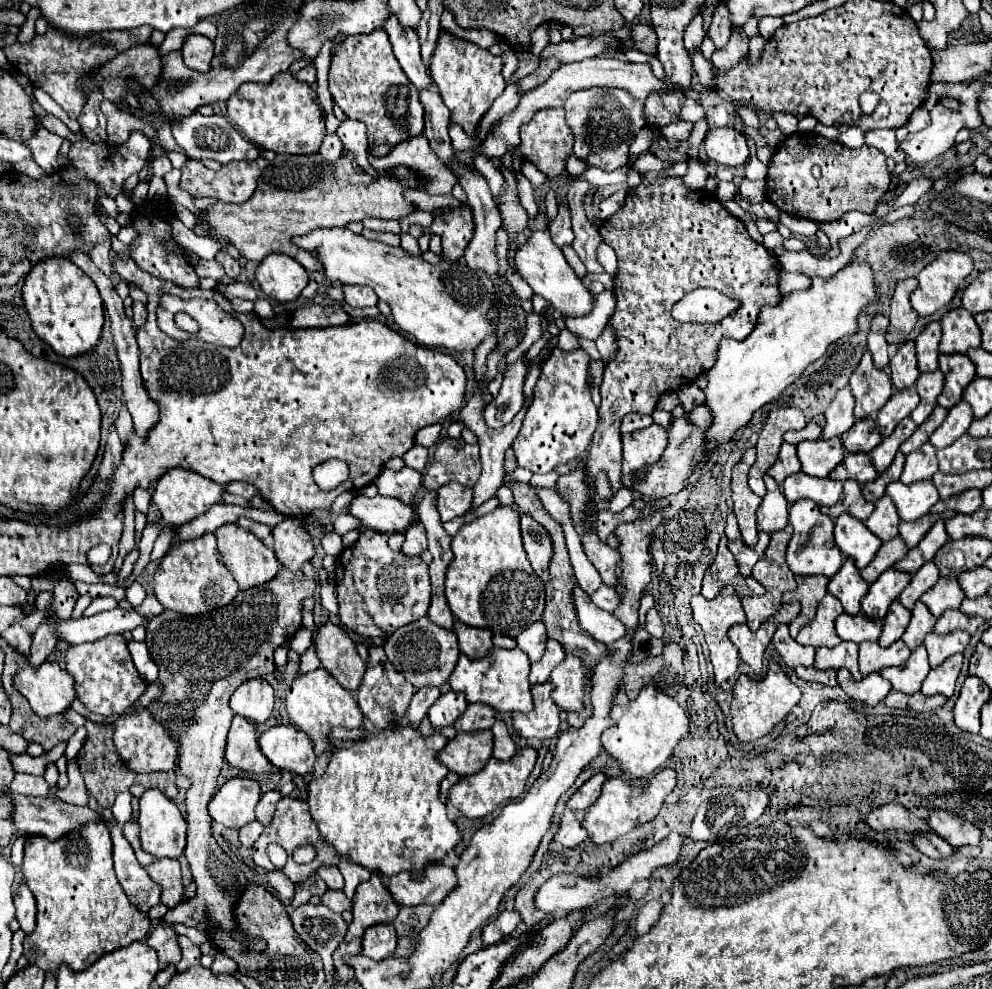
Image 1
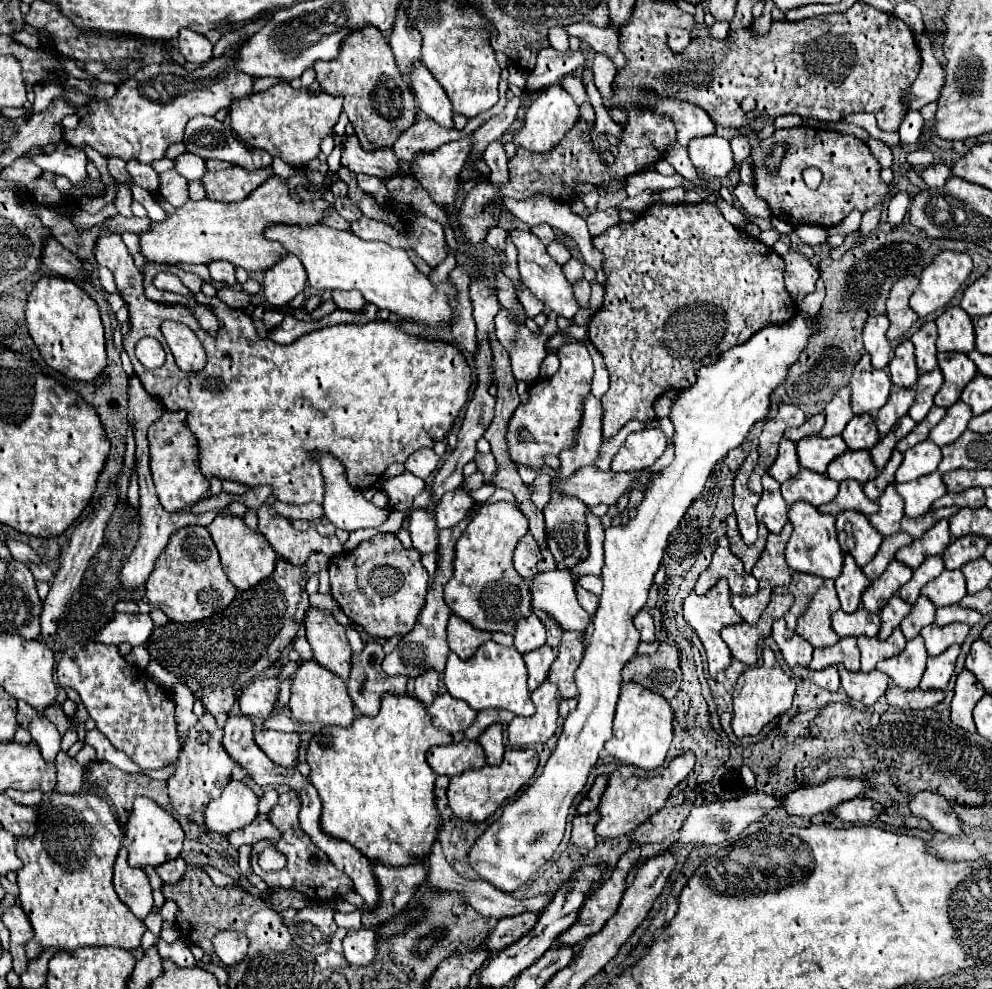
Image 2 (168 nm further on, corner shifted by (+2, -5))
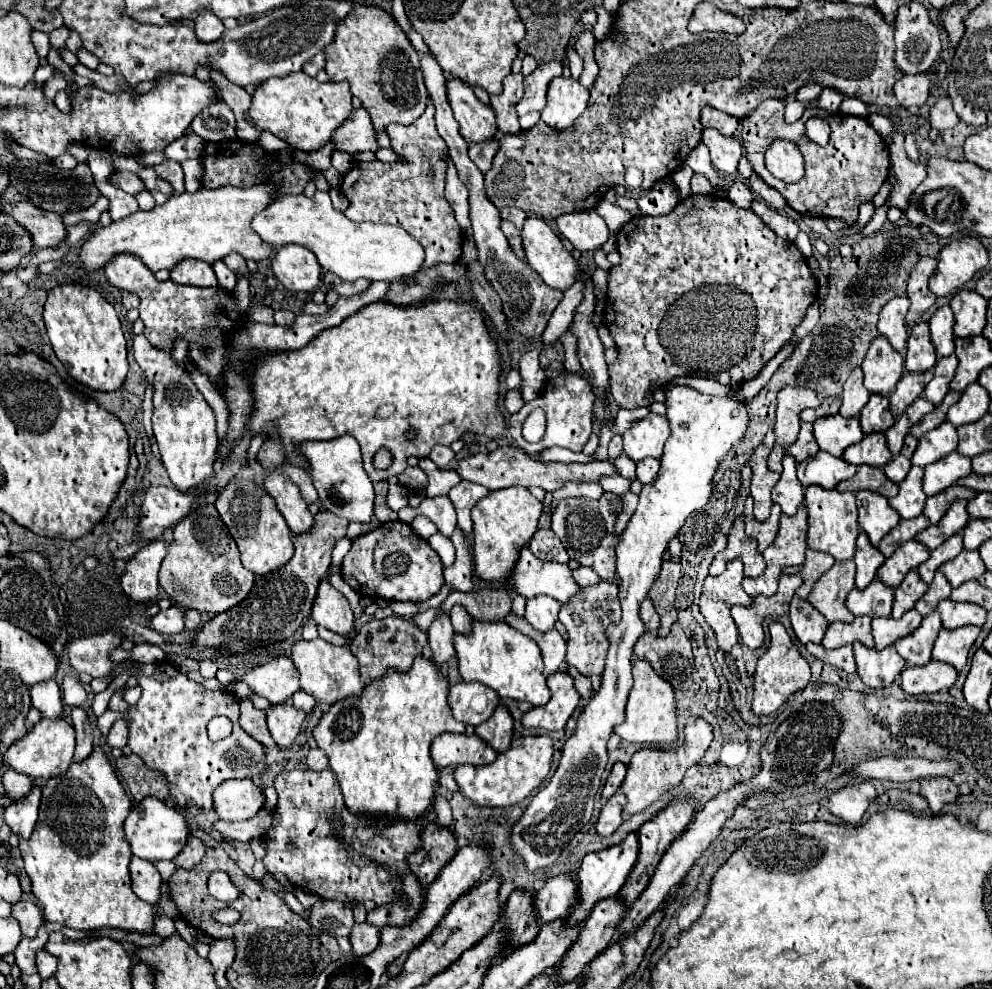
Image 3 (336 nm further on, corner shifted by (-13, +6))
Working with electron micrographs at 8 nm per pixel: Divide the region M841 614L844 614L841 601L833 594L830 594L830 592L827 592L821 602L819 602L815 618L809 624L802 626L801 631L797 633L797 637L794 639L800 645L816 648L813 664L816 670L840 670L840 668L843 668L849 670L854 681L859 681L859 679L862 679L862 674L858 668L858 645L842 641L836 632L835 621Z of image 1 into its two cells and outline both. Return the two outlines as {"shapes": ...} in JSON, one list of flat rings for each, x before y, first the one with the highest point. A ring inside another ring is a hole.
{"shapes":[[[827,592,819,602,815,618,809,624,802,626,794,639,800,645,816,649,839,646,842,640,837,635,835,621,841,614,844,614,841,601]],[[841,641,839,646,833,648,816,649,813,667,816,670,843,668,849,670,854,681,862,679,861,671,858,668,858,645,851,642]]]}

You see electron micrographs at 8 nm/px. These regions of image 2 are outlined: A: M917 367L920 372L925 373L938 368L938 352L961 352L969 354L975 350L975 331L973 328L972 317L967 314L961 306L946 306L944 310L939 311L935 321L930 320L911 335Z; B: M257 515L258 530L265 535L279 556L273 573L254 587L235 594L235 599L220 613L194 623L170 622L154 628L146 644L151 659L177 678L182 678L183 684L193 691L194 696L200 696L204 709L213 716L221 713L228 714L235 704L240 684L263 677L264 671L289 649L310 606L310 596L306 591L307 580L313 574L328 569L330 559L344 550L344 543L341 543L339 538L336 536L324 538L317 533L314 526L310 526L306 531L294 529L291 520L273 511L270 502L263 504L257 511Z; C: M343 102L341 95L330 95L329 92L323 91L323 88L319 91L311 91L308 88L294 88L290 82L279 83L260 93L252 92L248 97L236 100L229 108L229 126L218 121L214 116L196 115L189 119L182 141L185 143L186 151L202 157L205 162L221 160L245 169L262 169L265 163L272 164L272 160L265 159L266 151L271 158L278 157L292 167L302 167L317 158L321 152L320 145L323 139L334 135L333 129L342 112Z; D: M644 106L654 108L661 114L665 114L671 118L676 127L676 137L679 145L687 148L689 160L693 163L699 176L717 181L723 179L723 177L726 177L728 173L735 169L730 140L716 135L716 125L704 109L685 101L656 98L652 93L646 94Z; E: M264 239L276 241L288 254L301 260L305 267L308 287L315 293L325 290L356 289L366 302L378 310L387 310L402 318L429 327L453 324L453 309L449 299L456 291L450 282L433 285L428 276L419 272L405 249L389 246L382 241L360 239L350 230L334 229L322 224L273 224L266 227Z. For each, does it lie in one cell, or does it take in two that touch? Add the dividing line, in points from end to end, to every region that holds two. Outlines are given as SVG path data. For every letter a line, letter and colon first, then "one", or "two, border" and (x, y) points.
A: two, border (934, 321), (937, 328), (935, 347), (938, 351)
B: two, border (279, 557), (297, 565), (301, 564), (316, 550), (323, 552), (330, 558)
C: two, border (229, 125), (233, 133), (248, 147), (264, 151)
D: two, border (715, 134), (693, 138), (687, 144), (687, 147)
E: one

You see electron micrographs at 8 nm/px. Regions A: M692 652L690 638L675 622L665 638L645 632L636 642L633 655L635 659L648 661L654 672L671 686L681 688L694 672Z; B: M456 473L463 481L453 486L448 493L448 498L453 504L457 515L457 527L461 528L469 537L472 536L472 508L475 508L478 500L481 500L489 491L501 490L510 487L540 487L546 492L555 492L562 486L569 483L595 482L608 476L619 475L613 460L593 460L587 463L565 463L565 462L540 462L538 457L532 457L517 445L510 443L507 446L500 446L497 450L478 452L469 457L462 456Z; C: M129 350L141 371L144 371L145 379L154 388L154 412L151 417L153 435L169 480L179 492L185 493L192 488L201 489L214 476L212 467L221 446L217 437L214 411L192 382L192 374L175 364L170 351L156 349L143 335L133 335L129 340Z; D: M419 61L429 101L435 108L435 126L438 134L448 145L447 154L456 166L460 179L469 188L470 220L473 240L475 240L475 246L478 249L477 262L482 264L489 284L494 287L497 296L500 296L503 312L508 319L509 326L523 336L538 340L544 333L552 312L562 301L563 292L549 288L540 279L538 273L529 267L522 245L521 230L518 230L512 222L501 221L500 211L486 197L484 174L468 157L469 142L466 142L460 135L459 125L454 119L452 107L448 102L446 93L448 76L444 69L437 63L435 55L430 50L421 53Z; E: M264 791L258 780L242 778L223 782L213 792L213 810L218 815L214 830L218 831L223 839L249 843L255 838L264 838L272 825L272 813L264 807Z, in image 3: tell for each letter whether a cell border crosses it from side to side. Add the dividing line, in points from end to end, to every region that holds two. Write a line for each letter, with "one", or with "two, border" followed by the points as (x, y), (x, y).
A: one
B: two, border (463, 481), (479, 483), (489, 490)
C: one
D: two, border (501, 221), (500, 229), (507, 239), (509, 247), (527, 265)
E: two, border (262, 808), (247, 819), (233, 821), (218, 819)

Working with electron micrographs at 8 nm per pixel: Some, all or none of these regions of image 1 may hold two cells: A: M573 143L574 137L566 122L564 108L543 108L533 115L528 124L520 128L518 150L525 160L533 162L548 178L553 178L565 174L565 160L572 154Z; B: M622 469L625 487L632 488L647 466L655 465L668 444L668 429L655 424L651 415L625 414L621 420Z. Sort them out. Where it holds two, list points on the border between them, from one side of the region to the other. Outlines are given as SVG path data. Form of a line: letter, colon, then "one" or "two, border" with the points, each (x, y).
A: one
B: two, border (653, 423), (637, 429), (622, 434)

